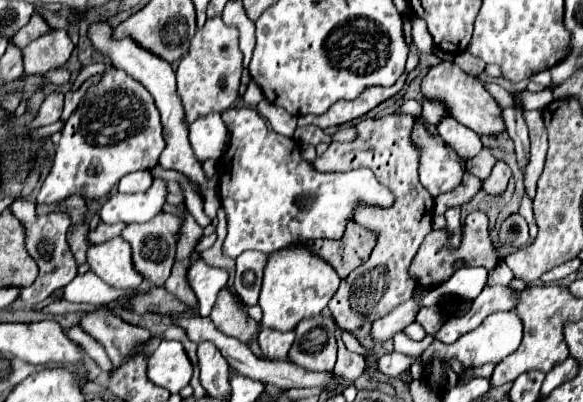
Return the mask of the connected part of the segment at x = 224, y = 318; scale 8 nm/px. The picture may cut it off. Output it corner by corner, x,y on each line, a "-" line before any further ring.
228,288
222,290
210,318
218,330
222,330
226,336
242,340
242,344
250,344
250,340
256,340
258,336
258,322
242,310

